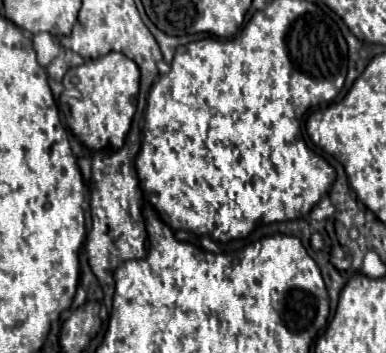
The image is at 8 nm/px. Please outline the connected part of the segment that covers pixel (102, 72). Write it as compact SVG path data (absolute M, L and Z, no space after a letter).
M110 52L70 68L62 84L64 92L60 94L58 104L70 130L92 150L102 150L104 146L122 148L136 112L136 96L140 88L140 68L134 60L120 52Z

